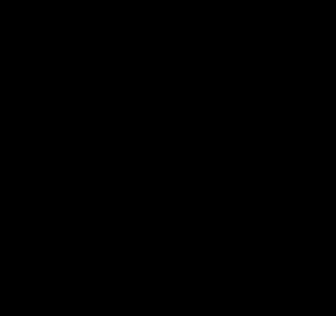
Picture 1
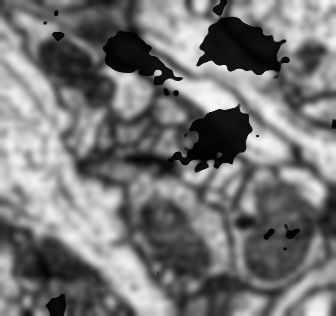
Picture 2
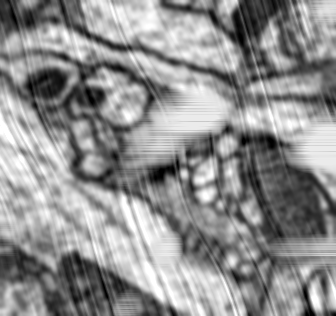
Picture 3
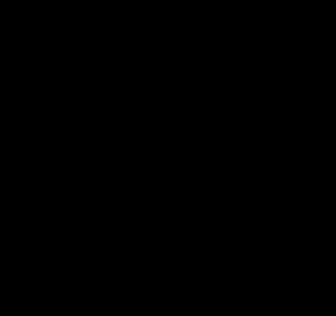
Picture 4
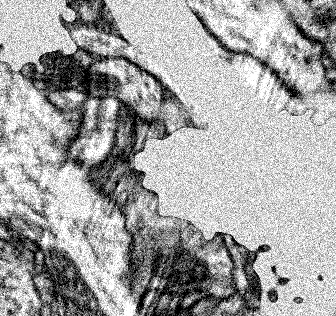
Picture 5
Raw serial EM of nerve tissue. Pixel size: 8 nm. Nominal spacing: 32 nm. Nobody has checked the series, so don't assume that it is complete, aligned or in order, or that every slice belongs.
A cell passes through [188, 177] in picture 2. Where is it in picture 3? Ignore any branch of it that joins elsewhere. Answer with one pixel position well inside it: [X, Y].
[208, 172]

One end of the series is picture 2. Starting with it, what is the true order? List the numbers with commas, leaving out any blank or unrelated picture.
2, 5, 3

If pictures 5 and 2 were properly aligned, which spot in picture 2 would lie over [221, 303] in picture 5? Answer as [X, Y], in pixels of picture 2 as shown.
[219, 283]

